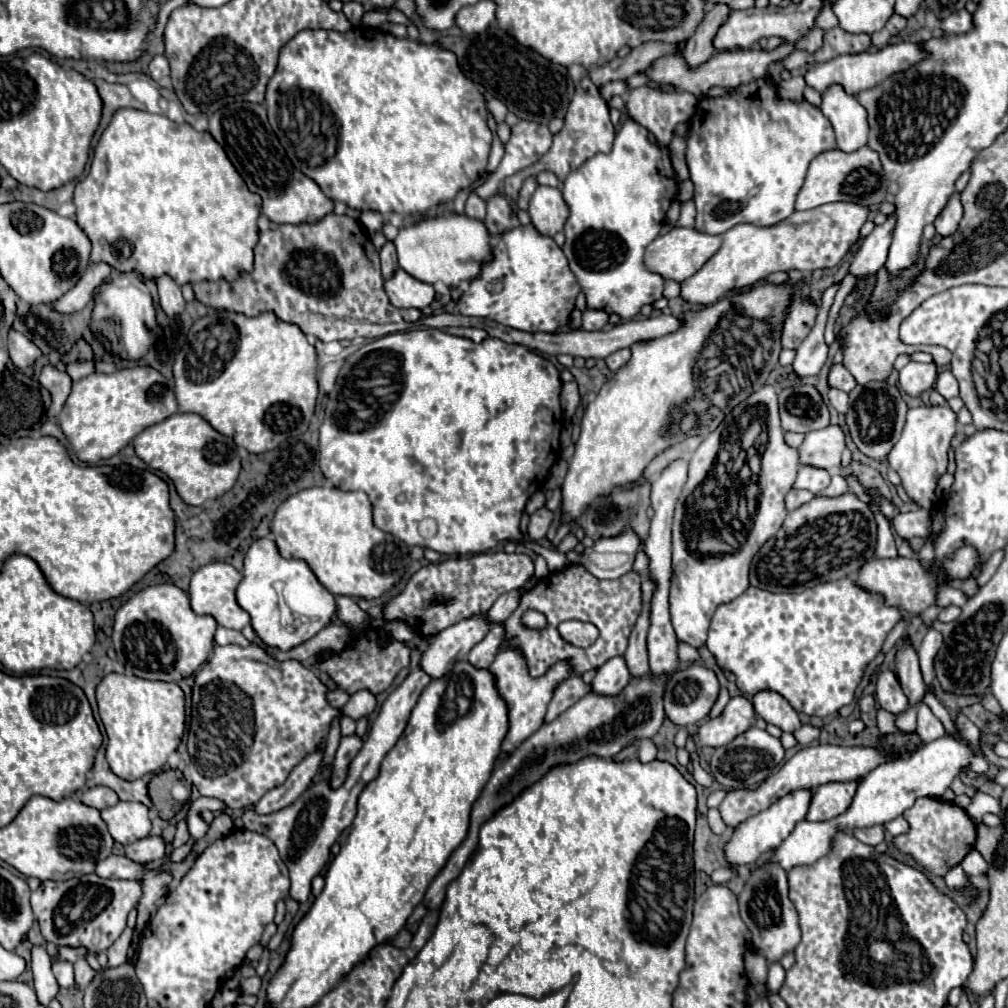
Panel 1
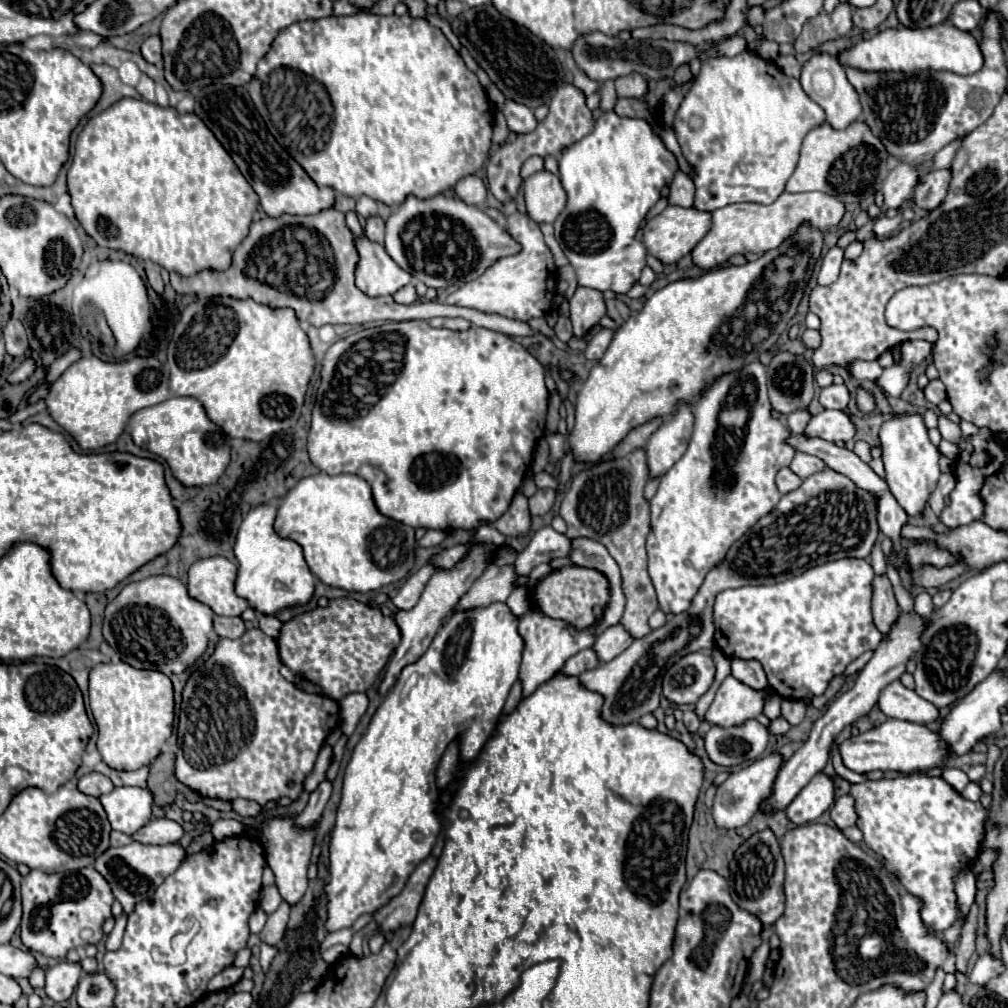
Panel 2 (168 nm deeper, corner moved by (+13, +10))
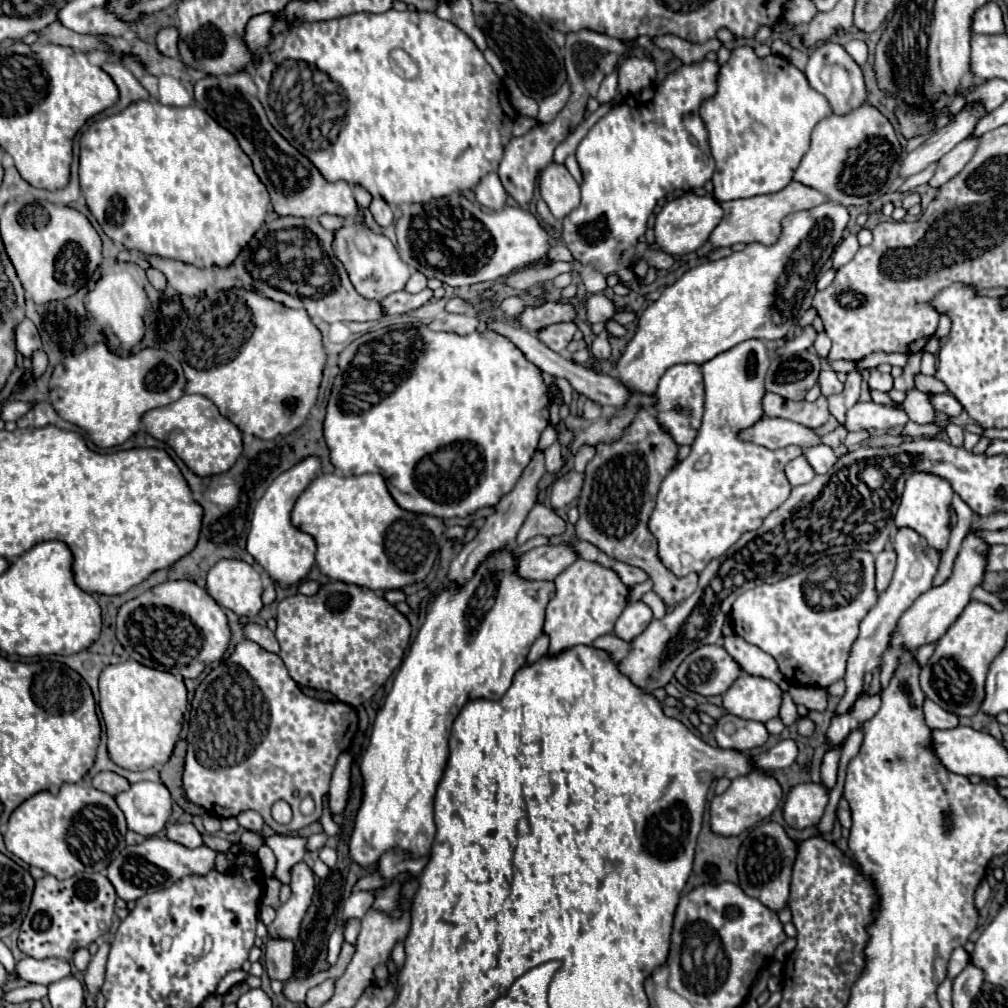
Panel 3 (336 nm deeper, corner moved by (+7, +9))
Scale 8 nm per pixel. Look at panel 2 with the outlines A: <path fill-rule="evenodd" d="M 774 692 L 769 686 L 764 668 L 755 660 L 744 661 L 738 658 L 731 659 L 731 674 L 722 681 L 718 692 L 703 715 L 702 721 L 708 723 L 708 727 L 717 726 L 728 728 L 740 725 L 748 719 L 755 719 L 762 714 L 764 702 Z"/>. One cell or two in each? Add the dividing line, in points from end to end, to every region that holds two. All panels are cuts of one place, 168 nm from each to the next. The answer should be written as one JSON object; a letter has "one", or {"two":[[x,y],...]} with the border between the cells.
{"A":{"two":[[731,673],[744,684],[755,690],[763,691],[768,696]]}}

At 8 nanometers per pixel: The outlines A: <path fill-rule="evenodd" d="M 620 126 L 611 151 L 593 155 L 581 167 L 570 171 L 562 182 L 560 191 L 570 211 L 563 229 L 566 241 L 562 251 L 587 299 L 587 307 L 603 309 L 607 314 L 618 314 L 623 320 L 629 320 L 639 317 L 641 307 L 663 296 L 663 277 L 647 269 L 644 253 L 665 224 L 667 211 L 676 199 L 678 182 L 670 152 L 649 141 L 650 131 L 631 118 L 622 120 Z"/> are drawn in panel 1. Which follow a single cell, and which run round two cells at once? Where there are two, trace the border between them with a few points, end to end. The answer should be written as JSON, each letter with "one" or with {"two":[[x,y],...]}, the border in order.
{"A":"one"}

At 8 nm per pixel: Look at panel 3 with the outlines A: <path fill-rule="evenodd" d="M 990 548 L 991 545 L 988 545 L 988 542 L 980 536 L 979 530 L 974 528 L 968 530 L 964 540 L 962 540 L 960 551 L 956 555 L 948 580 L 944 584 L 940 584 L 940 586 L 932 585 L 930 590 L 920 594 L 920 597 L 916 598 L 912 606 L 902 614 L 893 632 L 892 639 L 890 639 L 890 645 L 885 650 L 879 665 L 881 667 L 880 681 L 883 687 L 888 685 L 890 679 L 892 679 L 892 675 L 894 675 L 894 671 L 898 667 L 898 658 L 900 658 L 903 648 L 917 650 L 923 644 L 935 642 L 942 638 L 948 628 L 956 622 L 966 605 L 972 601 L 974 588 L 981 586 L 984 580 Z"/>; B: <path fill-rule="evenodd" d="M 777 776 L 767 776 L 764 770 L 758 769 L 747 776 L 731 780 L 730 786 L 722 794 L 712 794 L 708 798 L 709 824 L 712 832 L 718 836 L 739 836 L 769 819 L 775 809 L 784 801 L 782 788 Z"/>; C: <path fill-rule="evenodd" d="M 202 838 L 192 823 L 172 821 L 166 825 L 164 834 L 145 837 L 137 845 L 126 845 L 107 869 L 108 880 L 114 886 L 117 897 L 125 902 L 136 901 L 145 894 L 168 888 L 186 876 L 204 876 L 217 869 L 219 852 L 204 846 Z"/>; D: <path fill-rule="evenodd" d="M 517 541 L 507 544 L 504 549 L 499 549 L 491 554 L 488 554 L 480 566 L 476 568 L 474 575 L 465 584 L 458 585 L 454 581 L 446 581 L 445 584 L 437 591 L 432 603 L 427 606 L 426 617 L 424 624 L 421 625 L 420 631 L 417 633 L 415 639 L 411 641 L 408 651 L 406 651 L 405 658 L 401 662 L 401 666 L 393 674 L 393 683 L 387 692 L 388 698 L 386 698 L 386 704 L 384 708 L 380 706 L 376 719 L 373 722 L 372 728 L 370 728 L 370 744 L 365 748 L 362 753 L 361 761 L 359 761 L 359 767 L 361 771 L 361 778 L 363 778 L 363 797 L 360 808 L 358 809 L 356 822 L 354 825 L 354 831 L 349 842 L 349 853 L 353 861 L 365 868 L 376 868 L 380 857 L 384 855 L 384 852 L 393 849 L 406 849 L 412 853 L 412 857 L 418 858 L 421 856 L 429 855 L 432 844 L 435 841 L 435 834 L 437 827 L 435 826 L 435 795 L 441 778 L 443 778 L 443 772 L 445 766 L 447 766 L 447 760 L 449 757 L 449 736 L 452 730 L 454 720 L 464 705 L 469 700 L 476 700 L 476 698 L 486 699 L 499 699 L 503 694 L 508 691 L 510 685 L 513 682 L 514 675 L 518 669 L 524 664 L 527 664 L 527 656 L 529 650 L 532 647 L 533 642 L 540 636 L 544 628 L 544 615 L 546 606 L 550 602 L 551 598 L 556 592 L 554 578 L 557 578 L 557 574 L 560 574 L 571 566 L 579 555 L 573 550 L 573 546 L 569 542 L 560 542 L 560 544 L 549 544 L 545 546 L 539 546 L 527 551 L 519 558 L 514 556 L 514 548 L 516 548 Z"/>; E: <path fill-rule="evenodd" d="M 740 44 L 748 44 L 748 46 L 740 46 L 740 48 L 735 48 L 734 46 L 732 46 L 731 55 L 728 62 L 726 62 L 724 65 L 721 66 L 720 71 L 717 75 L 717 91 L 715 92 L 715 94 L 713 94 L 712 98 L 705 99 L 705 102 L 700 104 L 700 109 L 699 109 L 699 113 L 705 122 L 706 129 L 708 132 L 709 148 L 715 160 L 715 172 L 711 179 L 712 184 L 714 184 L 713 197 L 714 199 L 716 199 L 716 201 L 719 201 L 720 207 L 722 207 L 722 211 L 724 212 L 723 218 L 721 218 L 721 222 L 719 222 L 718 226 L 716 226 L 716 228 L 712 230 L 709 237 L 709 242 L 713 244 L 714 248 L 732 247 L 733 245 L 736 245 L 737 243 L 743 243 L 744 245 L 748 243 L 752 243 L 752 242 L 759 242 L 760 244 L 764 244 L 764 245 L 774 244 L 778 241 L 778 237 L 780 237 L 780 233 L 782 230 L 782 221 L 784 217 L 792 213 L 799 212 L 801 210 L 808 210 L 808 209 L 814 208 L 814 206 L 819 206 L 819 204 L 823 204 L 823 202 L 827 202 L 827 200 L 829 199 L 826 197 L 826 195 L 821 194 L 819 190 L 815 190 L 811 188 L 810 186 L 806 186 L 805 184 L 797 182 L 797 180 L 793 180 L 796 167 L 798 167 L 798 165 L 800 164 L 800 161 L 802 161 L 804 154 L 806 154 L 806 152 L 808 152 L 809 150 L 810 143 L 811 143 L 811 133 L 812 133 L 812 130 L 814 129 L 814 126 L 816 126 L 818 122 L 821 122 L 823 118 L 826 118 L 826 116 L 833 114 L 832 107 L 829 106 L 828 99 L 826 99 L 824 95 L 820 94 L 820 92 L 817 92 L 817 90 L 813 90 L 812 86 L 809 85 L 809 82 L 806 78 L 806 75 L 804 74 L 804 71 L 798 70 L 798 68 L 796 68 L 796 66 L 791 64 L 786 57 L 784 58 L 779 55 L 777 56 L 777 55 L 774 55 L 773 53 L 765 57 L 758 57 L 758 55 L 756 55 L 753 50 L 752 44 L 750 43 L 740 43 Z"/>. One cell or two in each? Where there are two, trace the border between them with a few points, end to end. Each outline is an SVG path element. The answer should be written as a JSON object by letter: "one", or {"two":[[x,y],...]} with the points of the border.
{"A":"one","B":"one","C":{"two":[[163,835],[188,847],[192,848],[202,845]]},"D":{"two":[[520,558],[516,571],[522,577],[552,581]]},"E":{"two":[[792,178],[786,185],[771,193],[738,197],[720,203]]}}

